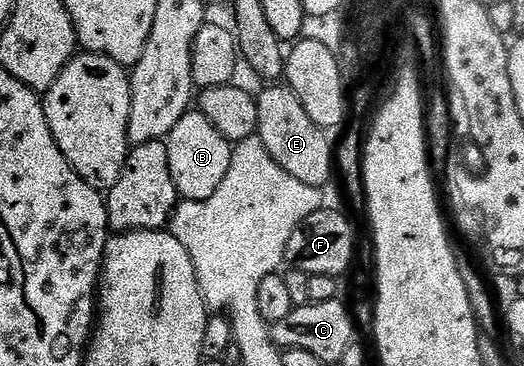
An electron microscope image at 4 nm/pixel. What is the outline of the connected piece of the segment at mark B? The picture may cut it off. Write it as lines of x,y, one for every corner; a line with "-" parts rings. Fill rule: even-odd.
189,110
178,122
178,126
174,126
174,130
170,130
166,143
168,145
168,157
170,158
170,178
174,178
176,191
183,199
205,200
218,190
218,186
222,186
222,182
230,170
233,145
201,112

